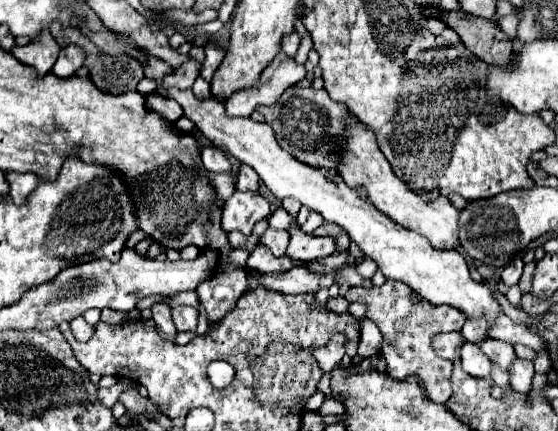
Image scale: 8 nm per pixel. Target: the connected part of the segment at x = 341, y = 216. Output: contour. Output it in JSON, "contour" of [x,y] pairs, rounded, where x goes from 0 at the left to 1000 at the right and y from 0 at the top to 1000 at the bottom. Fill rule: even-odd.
{"contour":[[[263,130],[263,144],[256,148],[256,172],[260,181],[281,190],[281,213],[289,223],[310,227],[321,237],[321,246],[328,251],[328,269],[339,274],[349,288],[349,297],[367,320],[378,325],[382,339],[403,348],[407,357],[425,367],[432,381],[450,385],[464,404],[471,427],[500,464],[529,459],[554,487],[572,492],[586,515],[600,515],[611,529],[618,529],[629,557],[654,585],[654,594],[665,594],[676,608],[690,645],[726,654],[769,701],[780,701],[783,710],[787,705],[815,710],[826,724],[833,724],[833,733],[841,738],[869,729],[876,742],[876,756],[884,756],[898,715],[884,696],[880,668],[873,659],[844,650],[837,608],[826,585],[783,580],[765,561],[762,548],[715,524],[711,515],[694,506],[686,492],[668,483],[651,436],[625,436],[604,394],[561,390],[536,376],[496,334],[486,292],[478,292],[475,283],[464,288],[464,283],[453,283],[450,274],[414,274],[403,265],[400,237],[389,237],[385,227],[360,232],[346,218],[346,209],[321,209],[321,204],[292,209],[292,181],[296,172],[310,172],[310,158],[299,144],[289,144],[289,135]]]}

